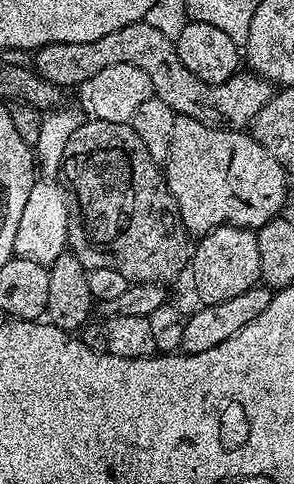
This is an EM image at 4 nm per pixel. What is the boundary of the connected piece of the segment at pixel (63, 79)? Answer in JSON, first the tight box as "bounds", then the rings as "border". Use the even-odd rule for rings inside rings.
{"bounds":[32,19,271,130],"border":[[[143,19],[120,31],[112,31],[112,35],[92,39],[92,43],[46,45],[33,54],[32,68],[48,83],[59,87],[77,87],[92,79],[92,75],[104,71],[104,67],[116,67],[116,63],[132,63],[132,67],[140,67],[140,71],[148,75],[153,96],[163,100],[177,116],[196,119],[196,123],[217,129],[245,130],[270,101],[271,82],[253,71],[239,71],[224,79],[224,83],[204,83],[202,79],[196,79],[196,75],[192,75],[184,63],[180,63],[180,55],[174,43],[175,38],[148,27]]]}

